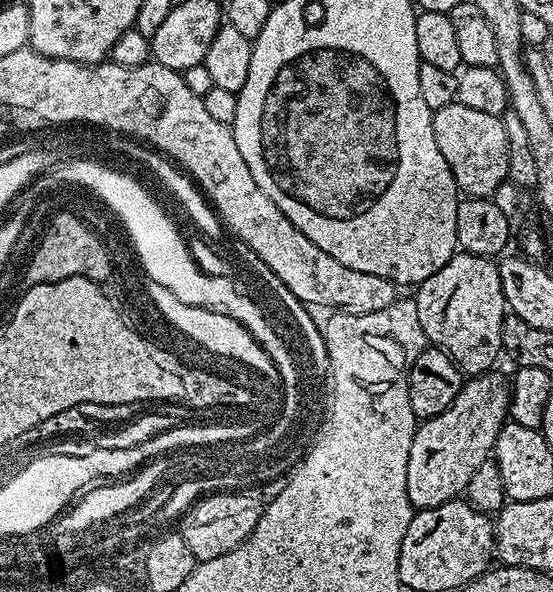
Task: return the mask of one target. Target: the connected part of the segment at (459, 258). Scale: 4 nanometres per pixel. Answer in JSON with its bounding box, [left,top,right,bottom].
[414,252,506,376]

